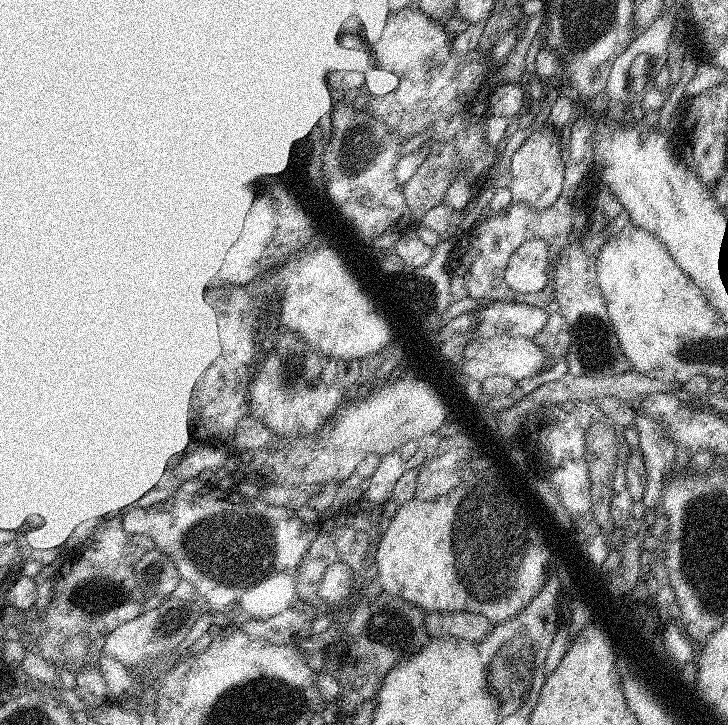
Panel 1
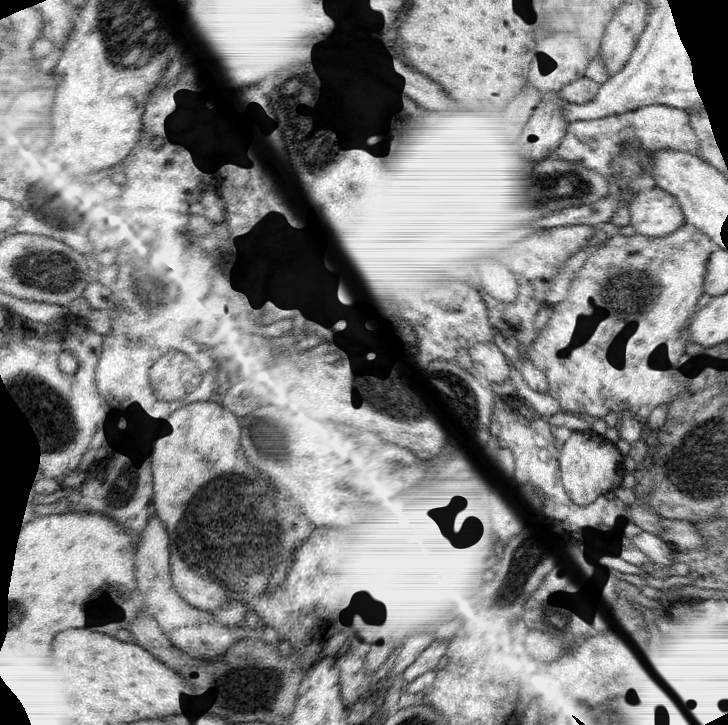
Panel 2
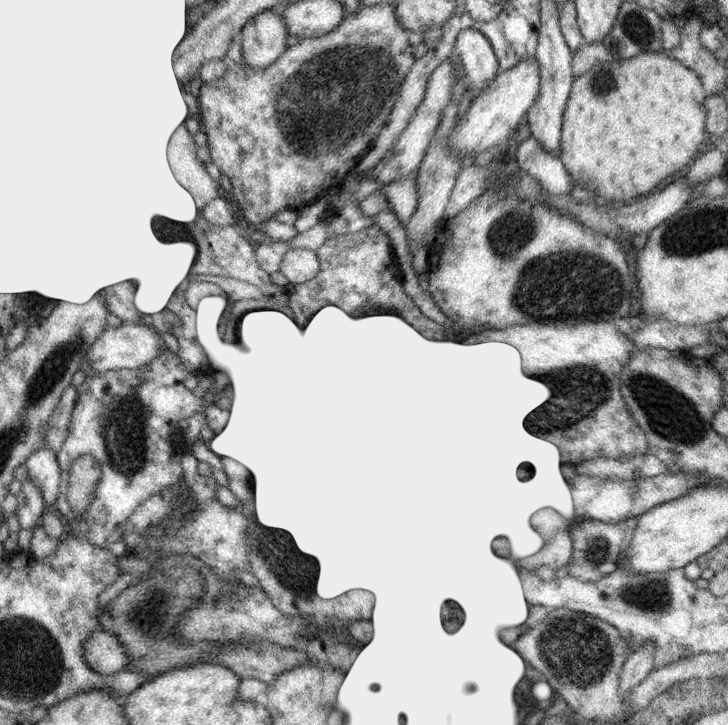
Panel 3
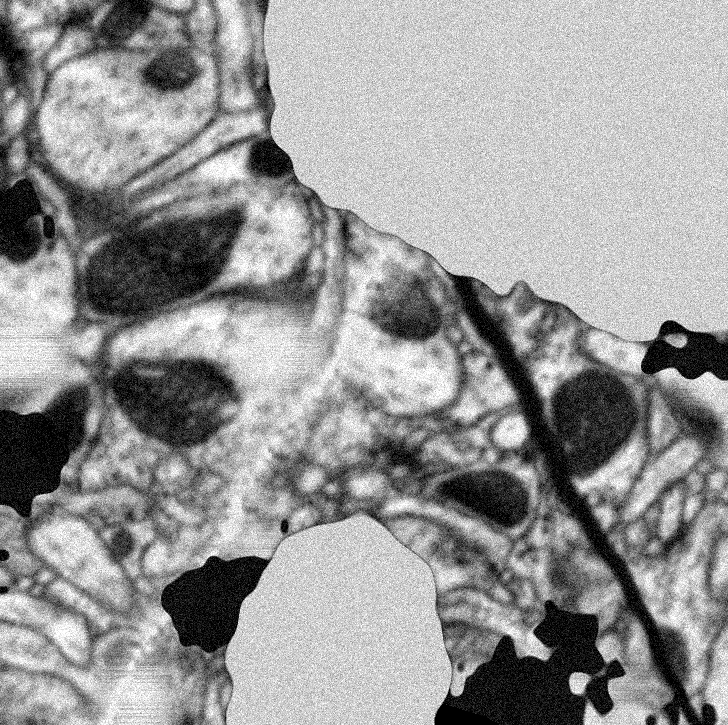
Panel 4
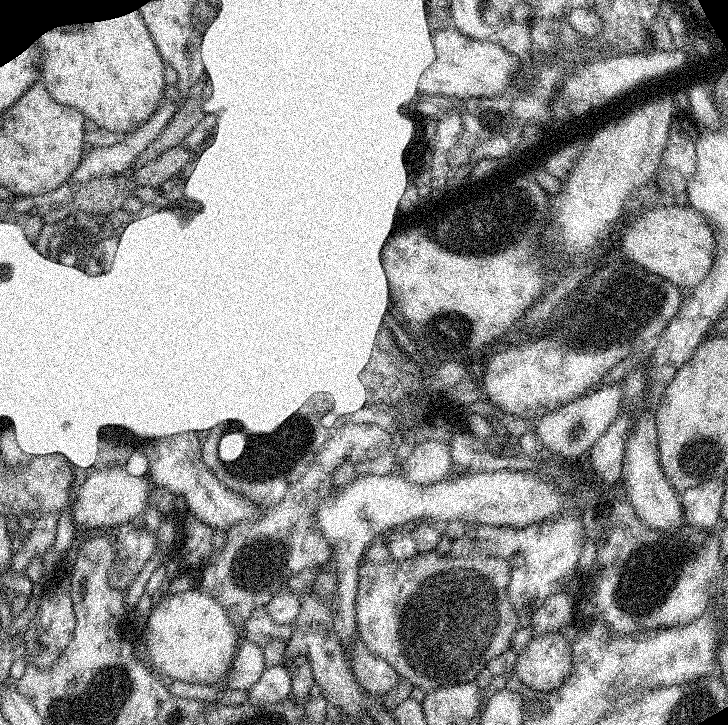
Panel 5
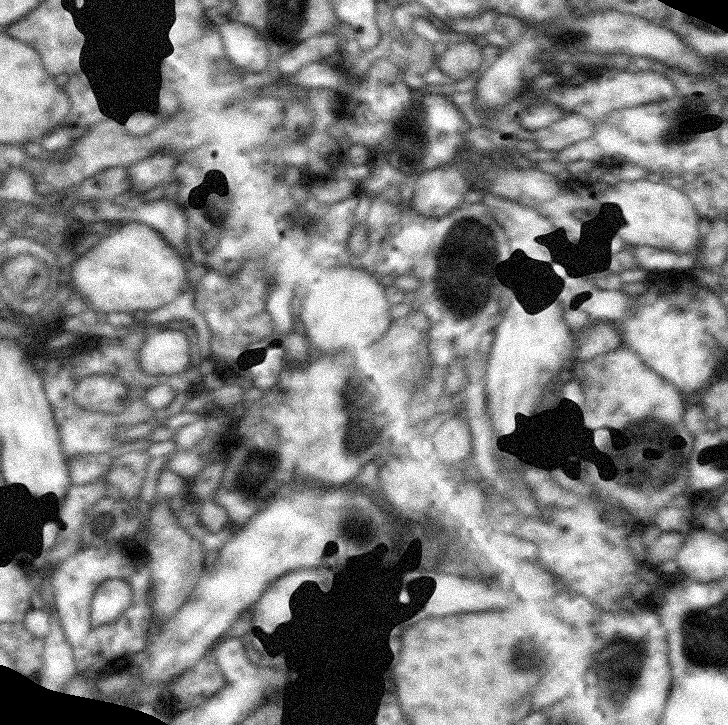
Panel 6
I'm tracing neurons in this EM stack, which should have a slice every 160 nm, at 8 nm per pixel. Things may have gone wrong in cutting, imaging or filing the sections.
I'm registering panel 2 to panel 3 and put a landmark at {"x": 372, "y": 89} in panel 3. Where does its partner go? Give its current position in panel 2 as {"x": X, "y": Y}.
{"x": 609, "y": 265}

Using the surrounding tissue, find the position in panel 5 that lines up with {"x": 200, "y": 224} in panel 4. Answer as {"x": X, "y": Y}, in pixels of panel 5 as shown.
{"x": 600, "y": 351}

